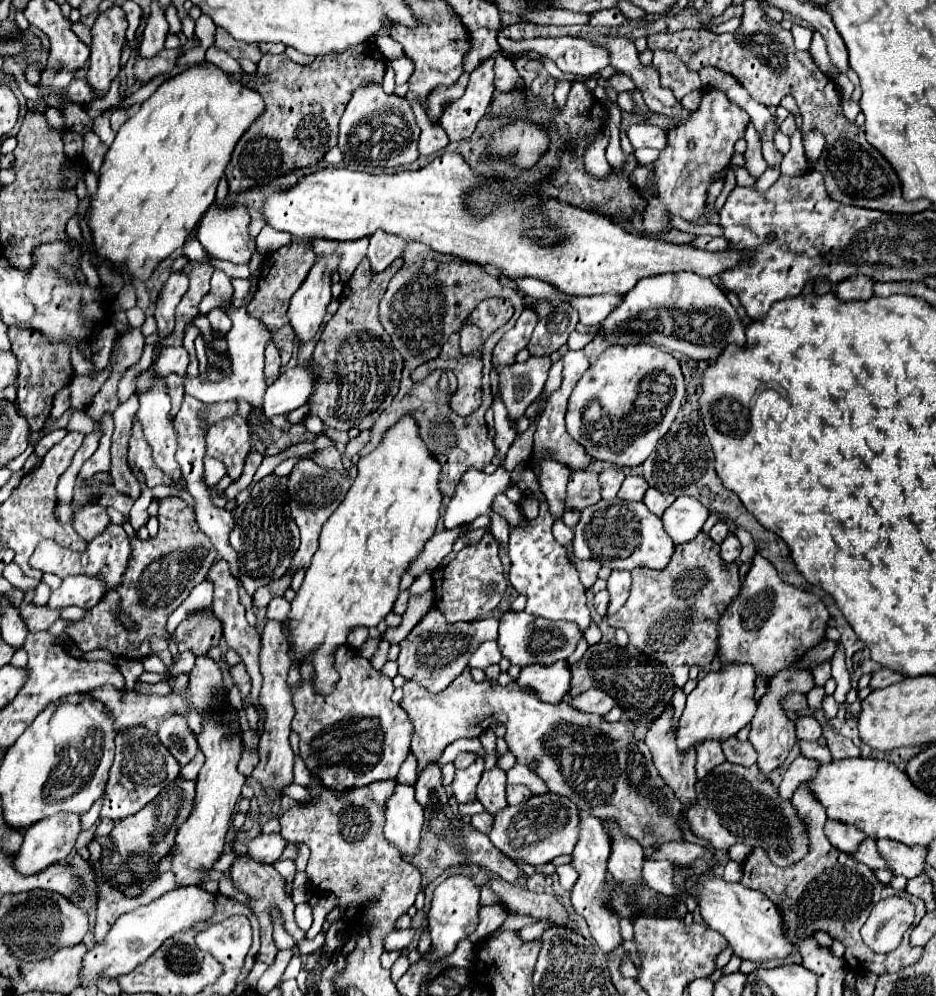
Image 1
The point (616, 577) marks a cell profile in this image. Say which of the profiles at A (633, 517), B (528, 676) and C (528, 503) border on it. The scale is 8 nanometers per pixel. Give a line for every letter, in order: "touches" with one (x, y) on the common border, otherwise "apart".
A: touches (622, 569)
B: apart
C: apart

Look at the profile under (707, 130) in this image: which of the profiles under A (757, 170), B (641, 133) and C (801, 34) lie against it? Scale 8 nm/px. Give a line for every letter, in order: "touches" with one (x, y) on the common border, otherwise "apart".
A: touches (746, 129)
B: touches (666, 141)
C: apart

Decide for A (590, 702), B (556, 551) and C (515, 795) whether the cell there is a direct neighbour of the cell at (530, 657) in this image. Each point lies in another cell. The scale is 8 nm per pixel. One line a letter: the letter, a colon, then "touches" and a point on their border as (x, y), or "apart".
A: apart
B: touches (555, 620)
C: apart

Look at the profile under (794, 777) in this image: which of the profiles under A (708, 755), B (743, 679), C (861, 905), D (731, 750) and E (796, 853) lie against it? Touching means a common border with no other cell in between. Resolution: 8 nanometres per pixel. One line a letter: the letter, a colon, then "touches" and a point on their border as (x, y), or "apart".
A: apart
B: apart
C: touches (796, 787)
D: apart
E: touches (780, 797)

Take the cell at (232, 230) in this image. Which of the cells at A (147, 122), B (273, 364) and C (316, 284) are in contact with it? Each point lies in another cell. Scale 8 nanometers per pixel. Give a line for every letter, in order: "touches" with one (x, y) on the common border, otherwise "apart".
A: touches (204, 213)
B: apart
C: apart

